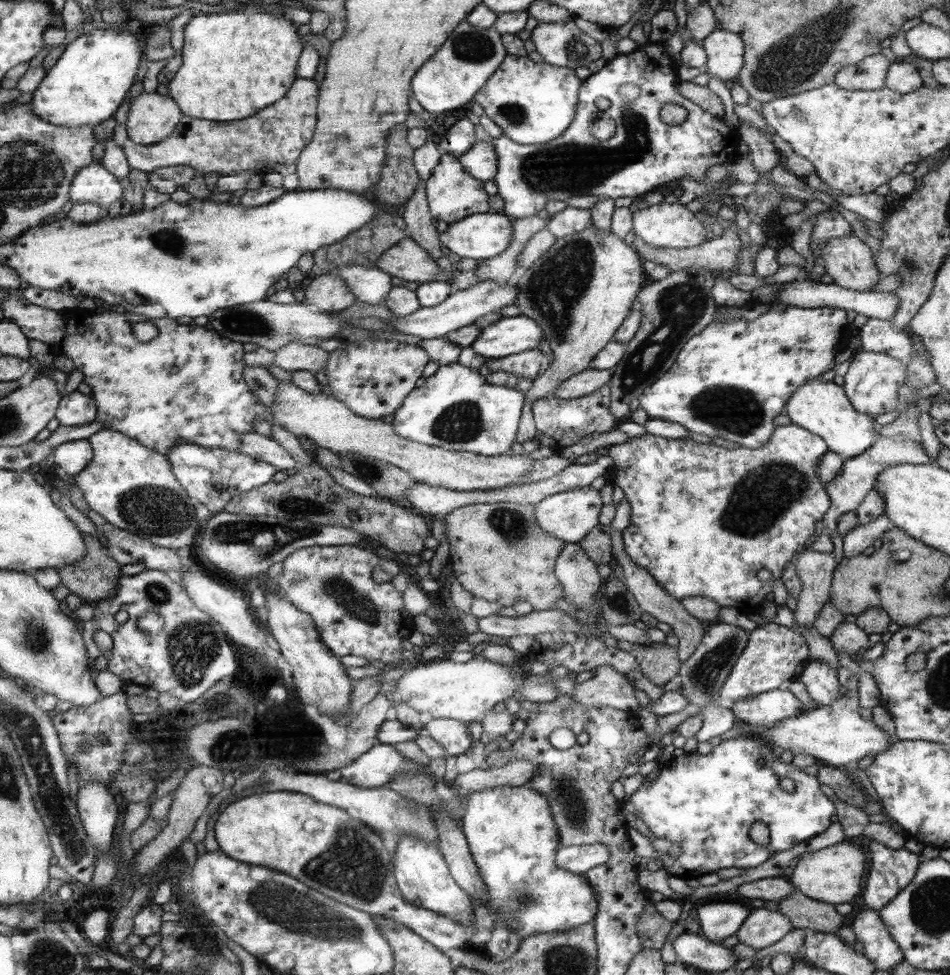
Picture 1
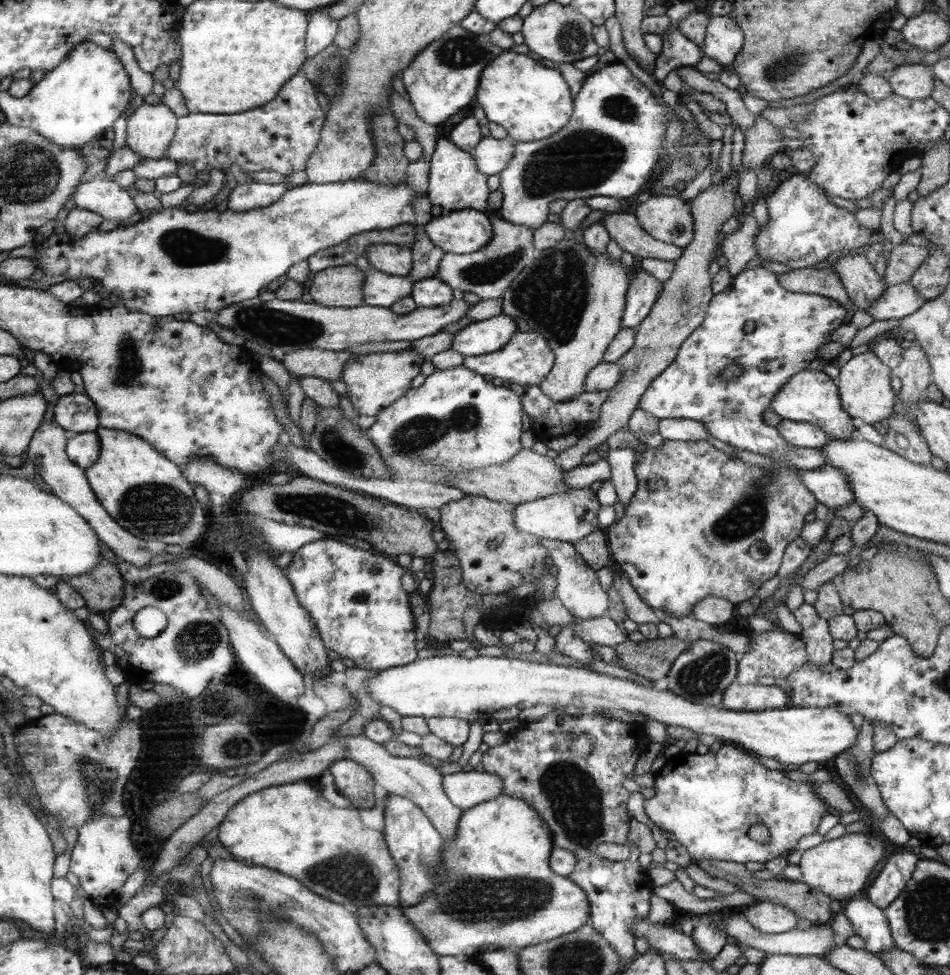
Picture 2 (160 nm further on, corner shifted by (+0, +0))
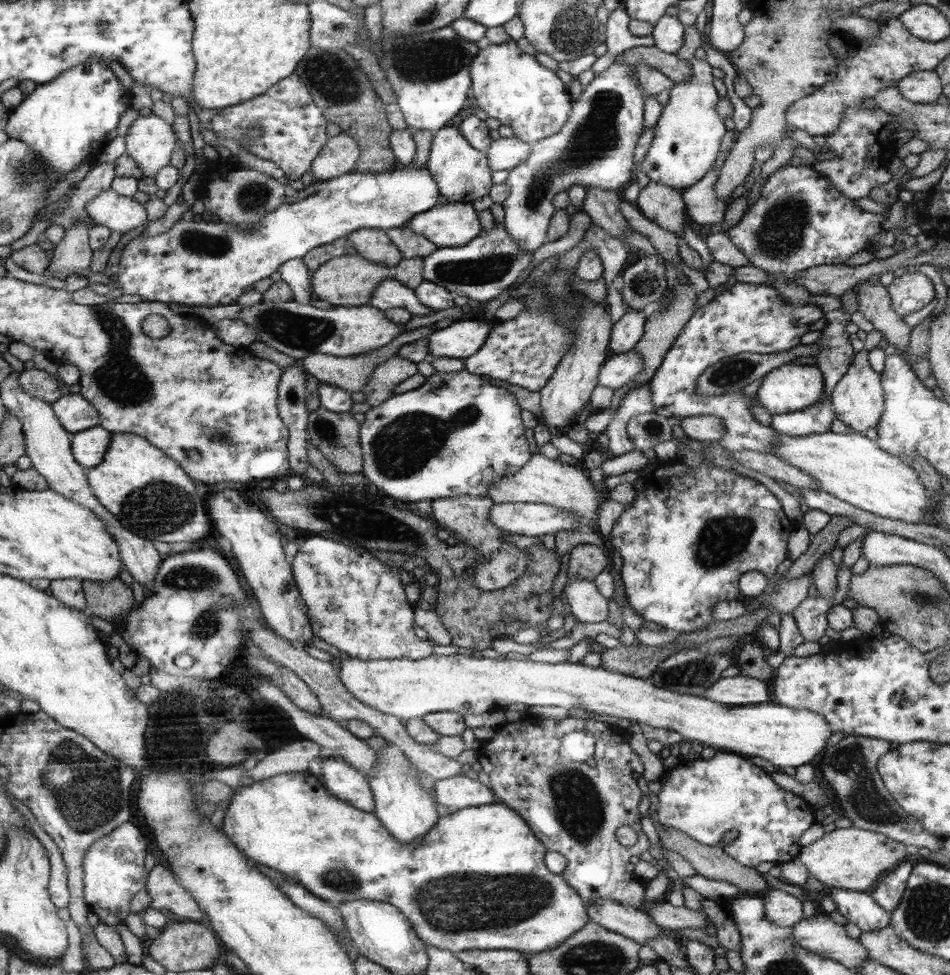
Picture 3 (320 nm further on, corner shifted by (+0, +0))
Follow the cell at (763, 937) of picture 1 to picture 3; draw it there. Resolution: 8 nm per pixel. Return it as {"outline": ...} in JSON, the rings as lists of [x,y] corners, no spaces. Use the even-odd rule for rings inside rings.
{"outline":[[[770,889],[764,892],[765,909],[769,919],[783,927],[797,925],[802,916],[802,902],[788,892],[780,889]]]}

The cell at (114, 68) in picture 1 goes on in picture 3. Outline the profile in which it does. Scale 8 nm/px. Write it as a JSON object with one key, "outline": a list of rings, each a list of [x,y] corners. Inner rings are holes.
{"outline":[[[94,58],[73,69],[65,70],[52,82],[38,84],[18,106],[9,108],[5,132],[10,139],[21,139],[22,142],[29,144],[38,155],[38,159],[42,159],[42,163],[46,163],[54,173],[58,173],[62,181],[82,163],[98,160],[102,140],[110,130],[118,126],[122,114],[131,108],[132,98],[126,98],[126,96],[128,96],[128,90],[118,82],[114,72],[108,68],[108,63]]]}

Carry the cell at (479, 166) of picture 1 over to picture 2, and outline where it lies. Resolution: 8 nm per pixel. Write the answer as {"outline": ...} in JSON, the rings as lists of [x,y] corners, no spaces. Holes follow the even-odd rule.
{"outline":[[[485,137],[476,145],[472,154],[482,174],[490,177],[508,167],[508,162],[514,155],[514,143],[510,138],[498,140]]]}

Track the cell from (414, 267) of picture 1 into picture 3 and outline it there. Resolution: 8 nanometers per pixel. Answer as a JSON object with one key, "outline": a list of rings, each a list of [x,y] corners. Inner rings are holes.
{"outline":[[[360,229],[346,237],[359,255],[372,262],[395,267],[404,258],[384,229]]]}

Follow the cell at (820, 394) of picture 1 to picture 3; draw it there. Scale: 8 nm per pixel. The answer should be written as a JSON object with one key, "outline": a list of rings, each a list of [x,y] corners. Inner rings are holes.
{"outline":[[[795,361],[783,364],[764,375],[756,396],[759,406],[766,408],[771,415],[792,414],[808,409],[810,405],[816,405],[818,401],[824,401],[828,397],[825,396],[823,371],[817,365],[803,365]]]}

